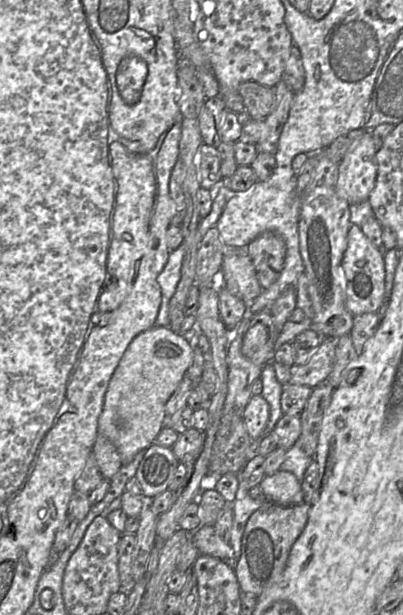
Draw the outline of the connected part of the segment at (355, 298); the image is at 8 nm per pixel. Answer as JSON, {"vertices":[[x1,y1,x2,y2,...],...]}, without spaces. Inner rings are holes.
{"vertices":[[351,224,348,232,348,245,342,259,342,268,347,280,345,306,352,316,365,313,378,313,385,299,385,263,381,252,362,231]]}

